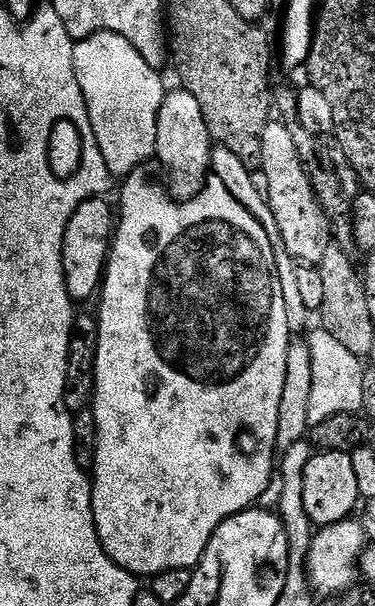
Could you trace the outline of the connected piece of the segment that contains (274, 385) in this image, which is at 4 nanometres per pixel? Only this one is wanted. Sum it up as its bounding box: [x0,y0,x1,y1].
[91,173,291,576]

